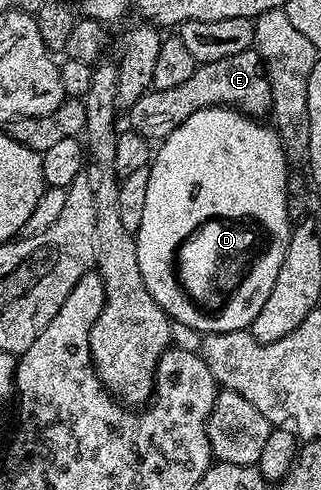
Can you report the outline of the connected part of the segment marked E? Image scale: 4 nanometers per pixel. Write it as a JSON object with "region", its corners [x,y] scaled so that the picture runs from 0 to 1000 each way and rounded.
{"region":[[[798,98],[769,104],[745,104],[745,112],[707,112],[707,120],[670,120],[617,131],[614,143],[558,178],[520,178],[517,182],[467,180],[461,190],[421,208],[417,214],[399,216],[402,247],[411,269],[445,276],[470,292],[498,292],[539,273],[548,263],[595,235],[607,235],[626,222],[657,222],[667,218],[710,218],[741,224],[763,233],[766,239],[791,243],[822,241],[841,229],[847,218],[847,182],[829,149],[826,131]]]}

